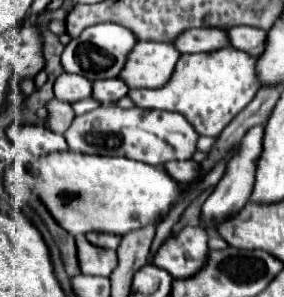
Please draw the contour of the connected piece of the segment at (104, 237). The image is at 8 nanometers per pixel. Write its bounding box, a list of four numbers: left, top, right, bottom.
[86,232,120,250]

